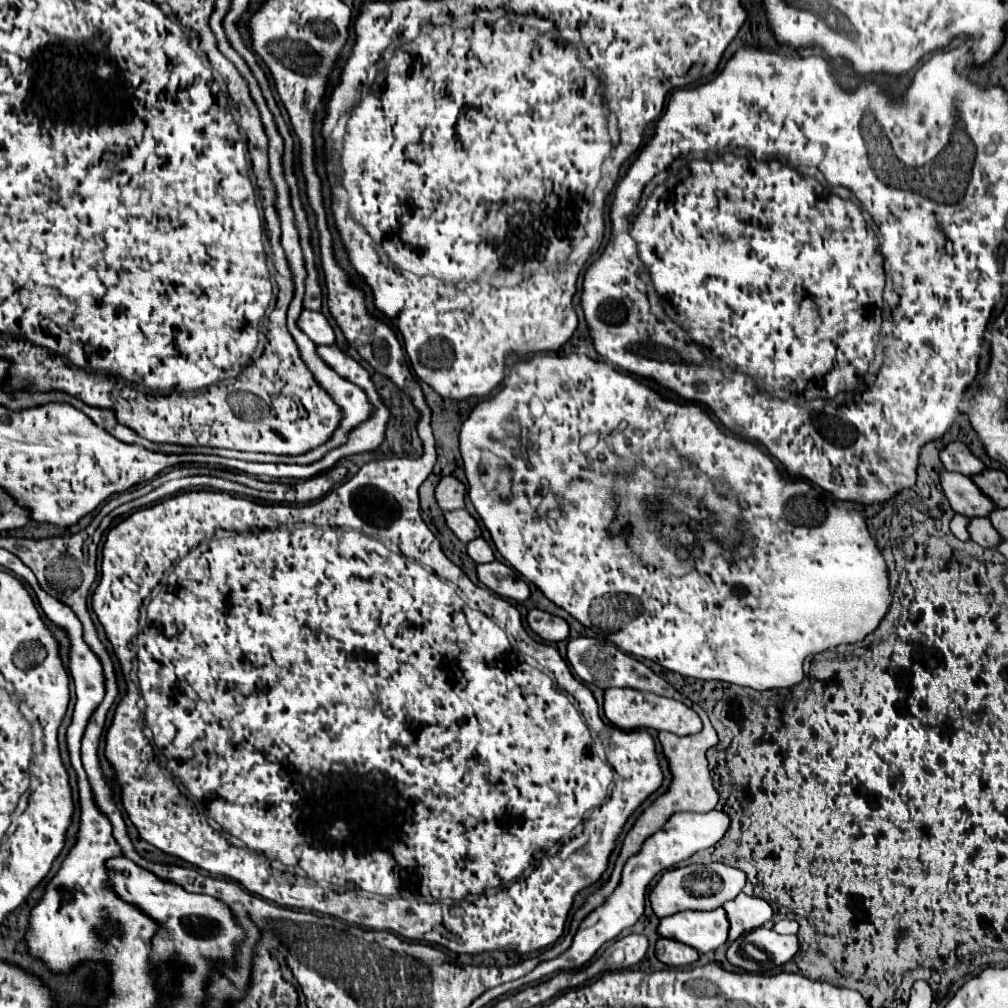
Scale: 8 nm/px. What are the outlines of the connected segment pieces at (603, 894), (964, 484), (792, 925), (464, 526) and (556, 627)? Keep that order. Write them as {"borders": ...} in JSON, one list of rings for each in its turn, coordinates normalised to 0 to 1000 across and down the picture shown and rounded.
{"borders":[[[[691,702],[691,706],[693,706],[693,712],[697,714],[697,724],[695,724],[693,728],[673,730],[666,726],[654,726],[654,736],[656,736],[656,740],[658,740],[660,750],[664,752],[664,760],[666,760],[666,768],[668,768],[668,778],[666,778],[666,782],[664,782],[662,788],[658,788],[648,800],[644,800],[644,802],[634,810],[634,813],[630,815],[630,819],[626,821],[626,825],[624,825],[624,827],[620,829],[620,833],[618,833],[618,841],[616,841],[616,847],[614,847],[614,851],[612,851],[612,857],[610,857],[610,863],[608,863],[604,875],[602,875],[594,885],[586,887],[576,903],[590,903],[590,901],[594,901],[594,899],[600,897],[602,889],[614,879],[618,857],[620,857],[626,849],[630,849],[630,845],[634,845],[634,841],[638,839],[638,833],[640,833],[642,829],[648,829],[650,823],[654,823],[670,806],[695,806],[695,808],[697,808],[697,806],[703,806],[703,804],[707,804],[707,802],[711,800],[713,788],[711,788],[711,784],[707,782],[707,776],[705,776],[705,770],[703,770],[703,762],[701,762],[699,746],[701,746],[705,740],[711,740],[711,738],[713,738],[713,732],[711,732],[711,728],[709,728],[709,724],[707,724],[707,720],[705,720],[701,708],[699,708],[695,702]]],[[[934,464],[932,476],[938,494],[947,508],[957,512],[979,512],[987,504],[987,500],[977,490],[973,490],[973,486],[965,480],[961,472],[939,468],[938,464]]],[[[773,913],[773,915],[769,915],[767,923],[773,927],[791,927],[793,917],[789,913]]],[[[447,506],[447,508],[441,508],[441,518],[443,522],[449,526],[449,530],[457,536],[457,538],[467,538],[471,534],[477,532],[477,524],[473,522],[471,514],[463,508],[463,506]]],[[[527,605],[523,609],[523,619],[541,637],[557,637],[557,635],[563,635],[564,631],[563,617],[539,605]]]]}

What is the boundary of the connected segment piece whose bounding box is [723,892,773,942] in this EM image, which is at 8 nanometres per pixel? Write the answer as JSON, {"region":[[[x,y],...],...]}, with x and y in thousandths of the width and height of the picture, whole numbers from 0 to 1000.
{"region":[[[737,885],[729,893],[717,897],[717,903],[721,905],[723,913],[723,935],[757,919],[767,909],[767,903],[759,893],[741,889]]]}

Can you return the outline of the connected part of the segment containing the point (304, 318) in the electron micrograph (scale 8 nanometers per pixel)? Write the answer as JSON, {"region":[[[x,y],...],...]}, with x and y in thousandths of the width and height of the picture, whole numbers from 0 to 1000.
{"region":[[[301,308],[299,313],[297,313],[297,327],[301,331],[305,331],[309,337],[313,337],[314,343],[318,343],[318,341],[326,343],[326,341],[332,339],[330,325],[328,325],[326,317],[318,310]]]}

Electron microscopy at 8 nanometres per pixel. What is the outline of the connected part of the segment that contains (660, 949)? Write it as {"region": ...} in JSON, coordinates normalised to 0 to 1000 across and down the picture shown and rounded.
{"region":[[[654,931],[650,938],[650,948],[662,958],[684,958],[693,950],[693,944],[672,933]]]}

